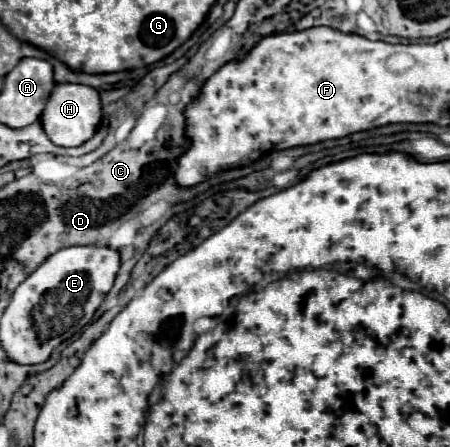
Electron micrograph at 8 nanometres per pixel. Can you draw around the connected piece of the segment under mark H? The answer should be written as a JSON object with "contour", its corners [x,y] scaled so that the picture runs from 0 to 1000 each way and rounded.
{"contour":[[[167,186],[122,190],[118,213],[109,217],[109,230],[100,235],[100,248],[91,257],[91,275],[96,275],[104,306],[122,324],[136,324],[136,329],[171,329],[198,315],[211,302],[220,271],[224,271],[220,208],[207,195],[167,190]]]}

